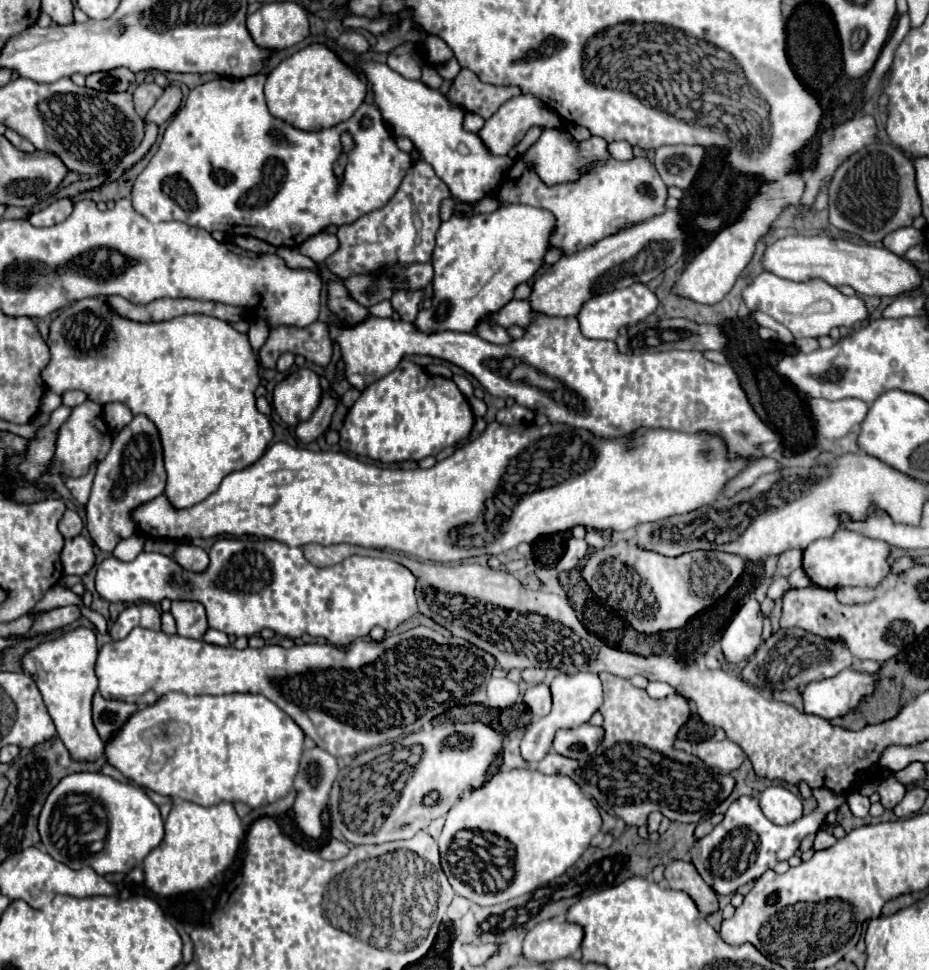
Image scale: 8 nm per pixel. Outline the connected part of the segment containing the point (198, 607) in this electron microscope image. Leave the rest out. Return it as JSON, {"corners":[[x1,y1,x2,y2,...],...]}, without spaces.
{"corners":[[172,601,172,615,178,625,178,635,200,639,208,629,206,609,198,601]]}

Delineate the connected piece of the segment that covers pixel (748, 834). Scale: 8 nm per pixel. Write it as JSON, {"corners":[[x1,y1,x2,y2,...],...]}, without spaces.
{"corners":[[816,789,814,799,818,801,818,809,814,813,804,815,802,819,784,827,774,825,770,819,766,819,758,799,754,797,736,799,724,813,724,821,716,825,712,833,708,833,706,837,698,839,692,845,690,849,692,865,718,895,734,895,738,887,742,887,752,879,758,879,764,871,772,869,778,861,790,859,798,851,800,841,808,833,816,833,820,829,826,813,838,809,846,801,846,797,832,795,832,791,828,789]]}

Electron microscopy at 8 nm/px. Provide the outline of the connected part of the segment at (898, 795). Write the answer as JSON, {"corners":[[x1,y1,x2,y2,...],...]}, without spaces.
{"corners":[[882,779,882,781,878,781,876,783,876,791,880,793,880,803,886,809,892,809,906,795,906,787,902,783,898,783,896,779]]}

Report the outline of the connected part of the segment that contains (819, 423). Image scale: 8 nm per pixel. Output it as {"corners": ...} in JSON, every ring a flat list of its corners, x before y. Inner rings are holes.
{"corners":[[812,399,808,409,816,419,816,429,828,439,844,437,852,425,862,423,868,413,868,403,860,399]]}

